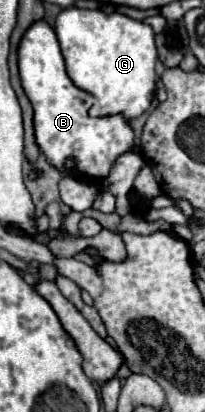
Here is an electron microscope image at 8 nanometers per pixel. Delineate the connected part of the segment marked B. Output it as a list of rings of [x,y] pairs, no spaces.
[[[46,20],[34,22],[34,26],[30,26],[30,30],[26,30],[26,34],[22,36],[18,44],[18,70],[24,92],[34,108],[34,128],[38,146],[62,174],[66,174],[66,158],[74,158],[78,174],[86,174],[90,178],[104,178],[108,176],[112,162],[120,154],[132,150],[134,132],[122,116],[88,116],[92,98],[84,90],[76,88],[68,78],[56,32]]]

